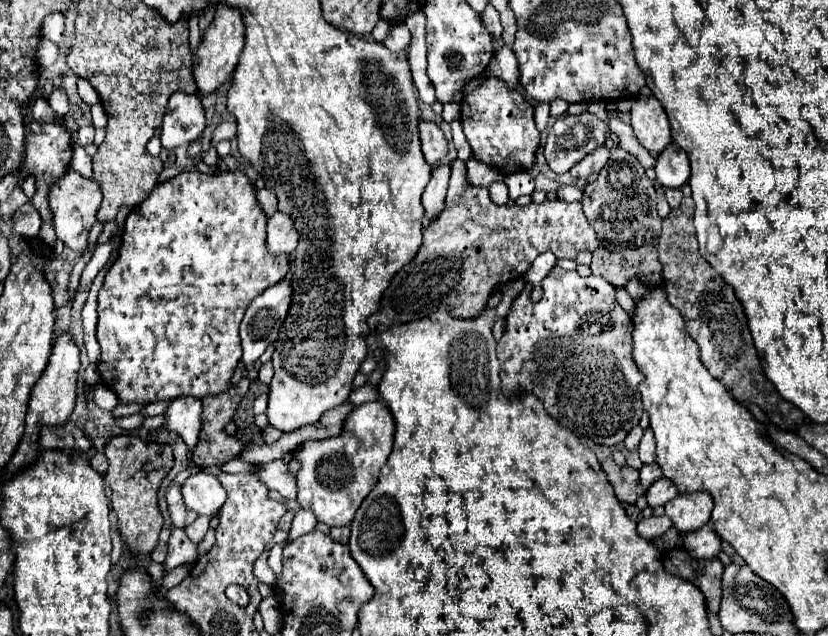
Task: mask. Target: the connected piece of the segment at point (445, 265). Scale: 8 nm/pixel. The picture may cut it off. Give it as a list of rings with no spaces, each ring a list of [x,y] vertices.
[[[456,158],[450,162],[450,170],[452,174],[450,174],[450,186],[446,194],[446,208],[442,210],[438,218],[430,222],[430,226],[422,230],[424,242],[418,254],[392,278],[390,286],[386,288],[382,296],[382,306],[386,306],[386,310],[392,312],[394,324],[428,316],[442,306],[450,306],[456,318],[478,316],[486,308],[490,294],[502,284],[522,278],[538,254],[550,250],[556,254],[556,258],[576,260],[580,252],[584,250],[594,252],[598,248],[596,230],[588,224],[580,202],[564,202],[564,200],[548,202],[546,200],[542,204],[528,204],[528,206],[512,206],[512,208],[498,206],[490,200],[488,188],[472,186],[468,182],[466,162]]]

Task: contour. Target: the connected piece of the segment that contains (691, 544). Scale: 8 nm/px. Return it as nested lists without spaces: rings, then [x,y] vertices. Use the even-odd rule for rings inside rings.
[[[706,524],[706,526],[702,526],[702,530],[694,530],[684,536],[684,548],[694,558],[712,560],[712,558],[718,558],[720,550],[722,550],[722,540],[714,532],[714,528],[710,524]]]

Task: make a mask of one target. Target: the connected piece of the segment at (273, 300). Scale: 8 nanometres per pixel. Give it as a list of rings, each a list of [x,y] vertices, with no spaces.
[[[282,280],[272,288],[264,290],[246,310],[240,324],[242,338],[242,360],[252,366],[278,338],[280,326],[288,314],[290,306],[290,282]]]

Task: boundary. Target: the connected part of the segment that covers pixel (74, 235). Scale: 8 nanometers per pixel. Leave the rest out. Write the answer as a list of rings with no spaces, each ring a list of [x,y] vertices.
[[[66,170],[62,178],[58,178],[48,192],[48,206],[52,212],[52,220],[54,220],[54,230],[58,240],[64,242],[64,246],[76,250],[76,252],[84,252],[86,248],[86,238],[88,232],[92,228],[92,224],[96,222],[96,210],[102,202],[102,192],[98,188],[96,182],[80,178],[80,174],[74,174],[74,170]]]

